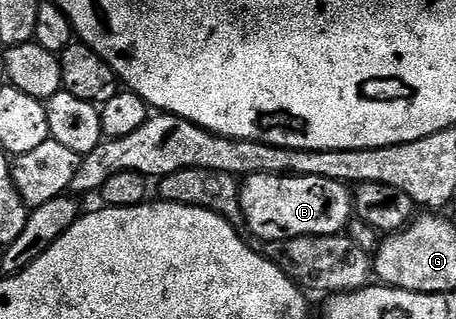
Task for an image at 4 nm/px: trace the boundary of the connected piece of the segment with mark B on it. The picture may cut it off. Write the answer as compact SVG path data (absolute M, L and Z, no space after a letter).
M253 175L242 182L239 191L242 220L247 221L246 232L270 243L286 243L299 237L338 237L353 220L353 193L339 181L324 177L300 177L298 175Z

